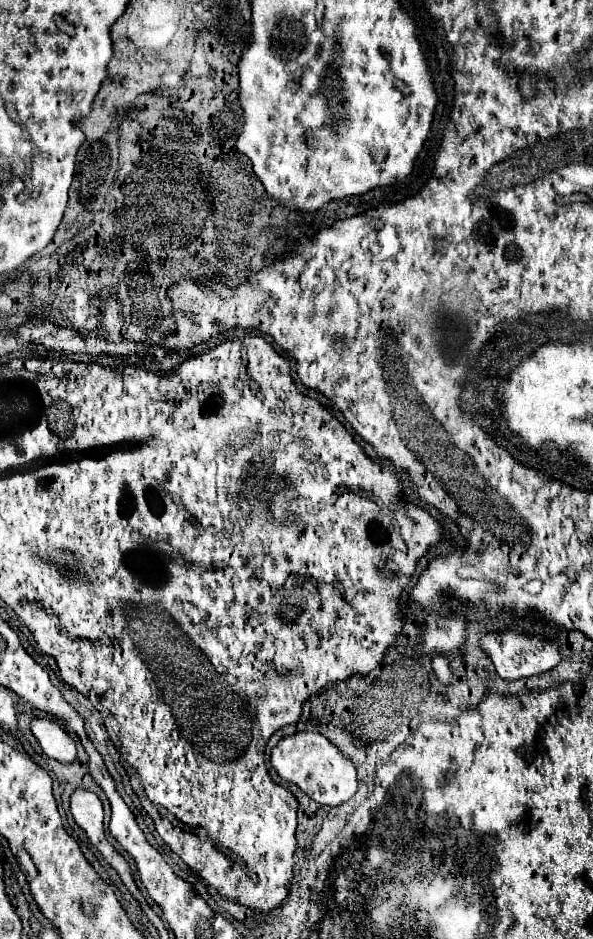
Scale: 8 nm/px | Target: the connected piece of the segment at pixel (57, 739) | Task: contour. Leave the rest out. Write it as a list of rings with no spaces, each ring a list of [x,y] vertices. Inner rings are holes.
[[[36,717],[30,723],[30,729],[40,743],[42,751],[60,761],[60,763],[74,763],[76,761],[76,743],[74,739],[62,729],[62,725],[48,717]]]

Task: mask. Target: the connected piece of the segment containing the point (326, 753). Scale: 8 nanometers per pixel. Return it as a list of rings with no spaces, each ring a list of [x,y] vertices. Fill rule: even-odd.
[[[302,731],[280,739],[272,749],[270,763],[282,779],[298,785],[308,797],[322,805],[346,803],[358,789],[354,763],[346,753],[342,753],[334,743],[330,743],[322,733],[316,731]]]

